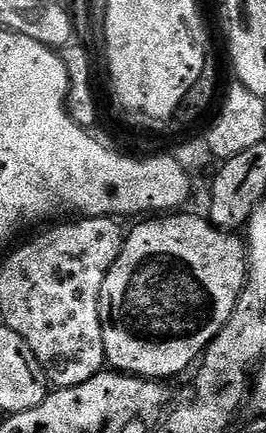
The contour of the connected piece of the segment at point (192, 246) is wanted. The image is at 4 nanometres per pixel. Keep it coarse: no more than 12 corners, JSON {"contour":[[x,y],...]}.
{"contour":[[186,213],[125,235],[107,363],[171,380],[246,284],[243,239]]}

